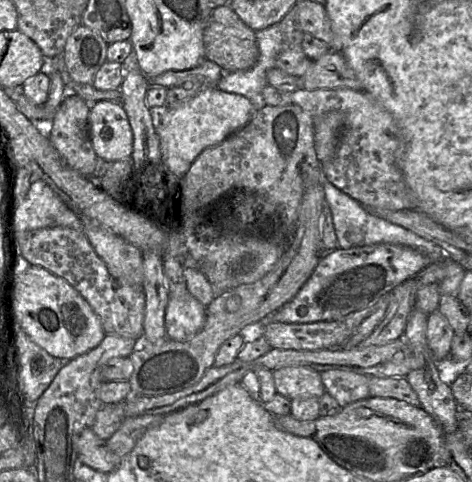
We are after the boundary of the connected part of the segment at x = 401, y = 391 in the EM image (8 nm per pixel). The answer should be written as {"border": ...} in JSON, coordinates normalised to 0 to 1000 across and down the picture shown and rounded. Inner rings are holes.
{"border":[[[782,782],[782,811],[790,824],[835,826],[873,842],[892,836],[860,782]]]}

